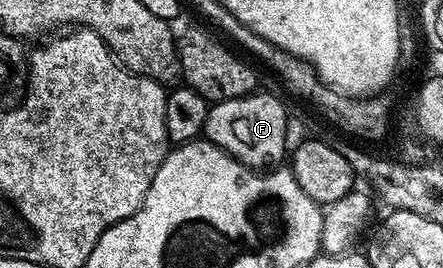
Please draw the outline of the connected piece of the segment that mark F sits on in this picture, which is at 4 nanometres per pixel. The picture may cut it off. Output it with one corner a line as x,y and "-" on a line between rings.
253,92
245,98
215,103
208,111
202,134
219,150
226,151
231,158
237,158
244,167
264,172
269,168
279,167
283,158
285,161
284,145
290,142
290,111
274,95
260,93

